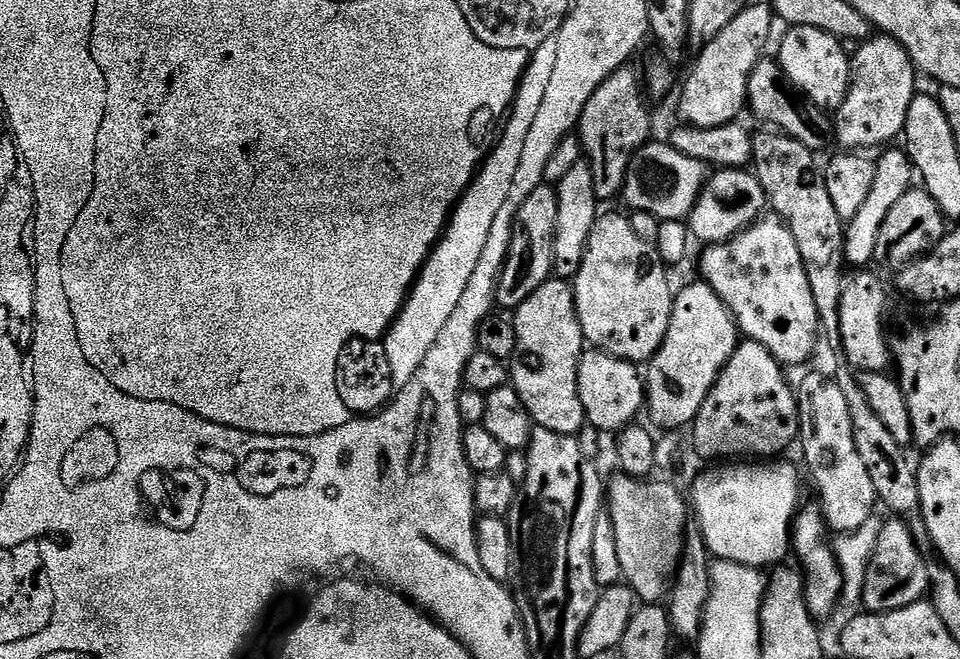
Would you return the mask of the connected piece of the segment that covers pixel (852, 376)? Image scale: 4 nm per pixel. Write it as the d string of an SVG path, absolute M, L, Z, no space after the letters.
M843 366L837 372L834 372L836 385L842 390L842 394L846 394L846 403L850 406L850 426L854 426L854 446L858 446L858 454L862 457L862 463L866 465L866 470L870 470L870 482L874 482L874 490L876 491L876 499L881 505L884 504L889 508L893 517L904 520L908 524L908 528L914 534L916 545L920 551L928 554L933 551L932 540L928 536L926 530L926 522L924 516L920 512L920 495L918 494L918 478L916 477L917 465L908 461L905 445L894 442L894 434L890 434L890 430L886 430L886 425L878 418L878 414L874 414L870 404L866 402L866 394L862 394L862 388L857 376L851 367Z

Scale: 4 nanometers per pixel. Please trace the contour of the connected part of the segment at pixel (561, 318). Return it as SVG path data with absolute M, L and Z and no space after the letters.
M553 278L547 280L522 306L514 309L516 326L516 355L510 364L510 383L518 390L518 398L526 402L535 427L554 430L554 434L576 436L580 427L585 427L584 407L578 394L578 366L580 357L586 351L584 331L576 309L576 293L567 280Z

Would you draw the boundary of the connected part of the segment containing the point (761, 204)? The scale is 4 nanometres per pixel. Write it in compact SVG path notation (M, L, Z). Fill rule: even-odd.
M721 168L713 171L704 182L694 210L686 221L693 241L701 245L724 244L744 232L765 215L768 199L758 182L755 171L742 168Z

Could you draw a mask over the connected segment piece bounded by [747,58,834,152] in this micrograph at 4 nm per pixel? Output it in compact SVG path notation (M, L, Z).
M761 58L750 76L747 103L749 111L752 110L758 119L770 123L767 125L801 142L813 152L819 152L828 144L831 145L834 134L831 117L787 82L784 72L775 59L768 59Z

